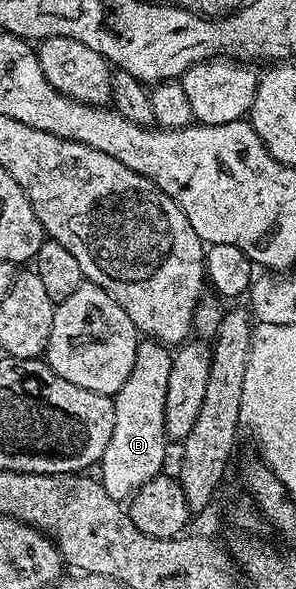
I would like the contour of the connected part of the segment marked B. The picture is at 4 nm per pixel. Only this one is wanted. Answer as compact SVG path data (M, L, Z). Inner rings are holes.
M157 341L139 342L132 373L124 385L112 396L116 421L112 425L112 437L108 449L100 460L100 481L113 499L129 500L143 485L163 474L166 463L166 426L164 425L164 401L168 397L168 373L172 373L174 356L169 346Z

